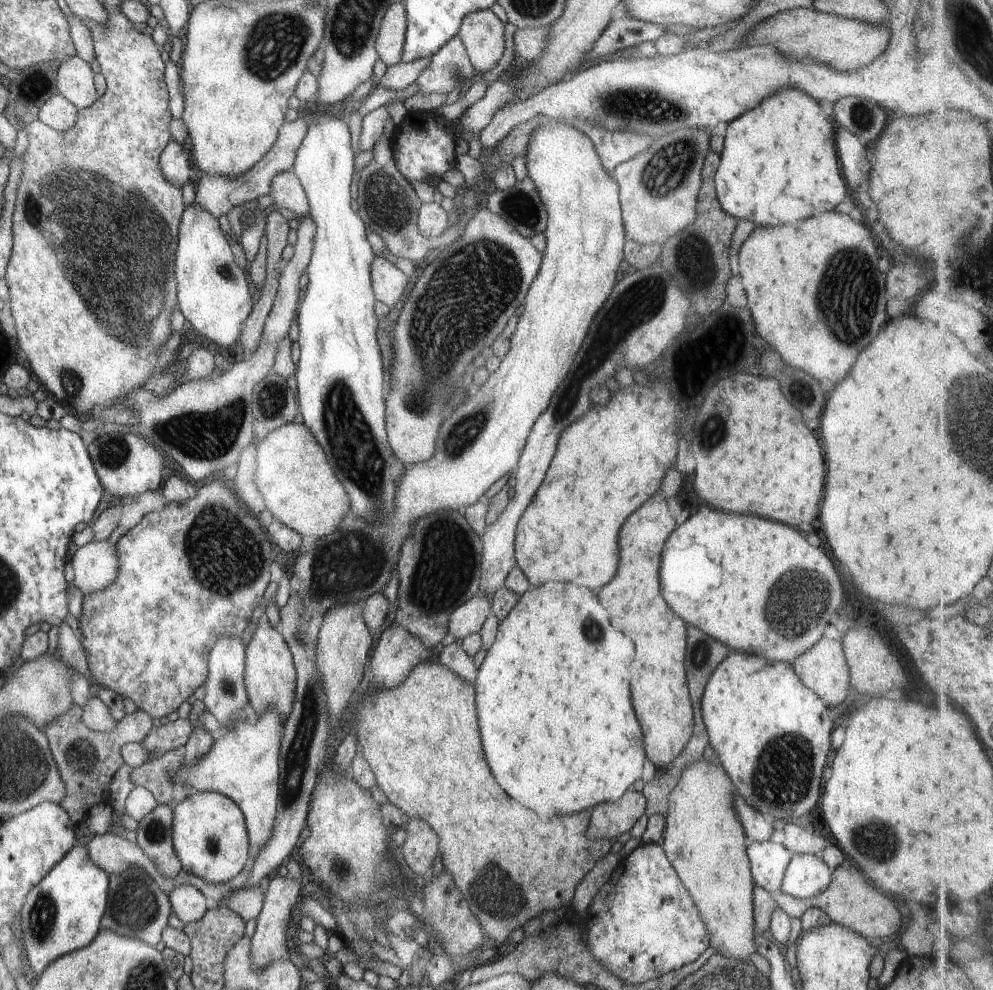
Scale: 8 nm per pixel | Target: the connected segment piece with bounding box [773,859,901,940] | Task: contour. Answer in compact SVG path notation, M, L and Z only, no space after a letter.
M849 859L832 869L827 888L823 889L817 896L801 900L801 898L793 898L789 894L778 891L773 894L773 900L775 900L776 907L783 910L789 917L800 918L807 908L819 908L827 914L830 922L849 928L867 940L887 938L897 930L901 922L901 915L895 908L891 896L877 890L860 870L851 866Z

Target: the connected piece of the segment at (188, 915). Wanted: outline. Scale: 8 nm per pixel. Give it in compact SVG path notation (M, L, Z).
M191 885L176 886L167 895L173 914L184 925L199 920L211 906L199 890Z

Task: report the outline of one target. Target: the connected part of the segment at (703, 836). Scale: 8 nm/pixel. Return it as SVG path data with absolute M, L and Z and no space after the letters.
M701 758L687 764L668 796L663 842L660 846L680 881L685 884L705 924L709 946L721 956L748 962L749 954L756 952L752 903L752 890L755 884L750 875L749 860L745 852L747 845L745 834L739 824L739 816L735 814L733 808L734 795L734 785L716 760L707 761Z

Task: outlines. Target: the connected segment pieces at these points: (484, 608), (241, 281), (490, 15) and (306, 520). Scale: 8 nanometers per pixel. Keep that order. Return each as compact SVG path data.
M477 592L451 612L447 622L449 634L458 641L467 634L478 632L485 618L489 616L491 597L491 594Z
M195 202L184 207L180 216L173 264L175 282L177 282L177 309L193 326L193 330L197 330L209 342L213 342L219 348L231 346L235 340L238 340L242 322L251 312L252 286L247 274L235 264L231 248L225 240L225 234L219 228L217 218L213 218L209 212L199 208Z
M489 8L469 12L461 19L456 35L461 39L476 73L491 70L501 58L503 25Z
M303 424L274 428L263 440L256 440L254 456L253 482L273 520L287 524L301 537L321 538L339 528L339 522L349 513L347 492L329 466L323 448Z

